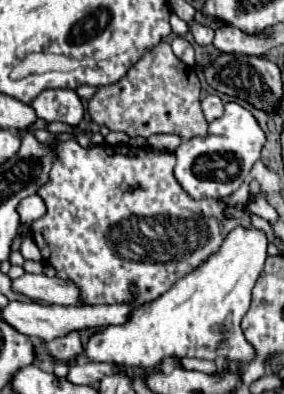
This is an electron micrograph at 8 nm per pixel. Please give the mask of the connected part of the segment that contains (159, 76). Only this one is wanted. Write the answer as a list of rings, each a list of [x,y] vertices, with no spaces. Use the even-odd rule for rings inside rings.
[[[160,42],[144,54],[116,84],[98,88],[88,102],[88,112],[96,124],[108,126],[114,132],[126,132],[132,138],[166,132],[188,140],[208,132],[208,122],[200,108],[200,80],[196,70],[178,60],[168,42]]]

